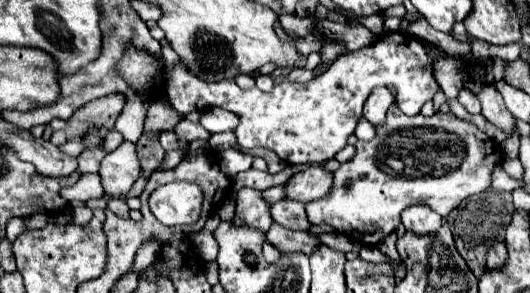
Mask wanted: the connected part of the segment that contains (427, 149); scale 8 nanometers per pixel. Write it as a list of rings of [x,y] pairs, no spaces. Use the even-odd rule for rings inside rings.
[[[393,103],[387,111],[387,123],[377,127],[377,135],[373,141],[357,141],[357,153],[349,163],[343,163],[333,175],[333,191],[319,201],[311,201],[305,205],[305,213],[311,225],[329,225],[335,233],[349,235],[359,245],[375,247],[387,235],[397,231],[401,225],[401,211],[411,205],[429,205],[435,213],[445,217],[457,203],[467,199],[469,195],[481,193],[491,185],[491,169],[501,161],[499,145],[493,143],[483,131],[475,125],[457,119],[453,113],[435,113],[433,117],[423,117],[421,113],[415,117],[407,117],[397,103]]]

